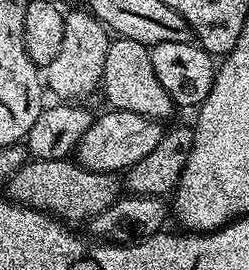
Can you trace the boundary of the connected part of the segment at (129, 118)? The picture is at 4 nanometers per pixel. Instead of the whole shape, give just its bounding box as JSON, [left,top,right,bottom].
[75,108,163,174]

